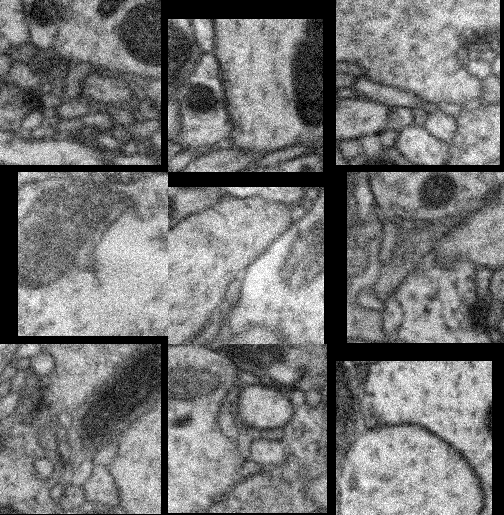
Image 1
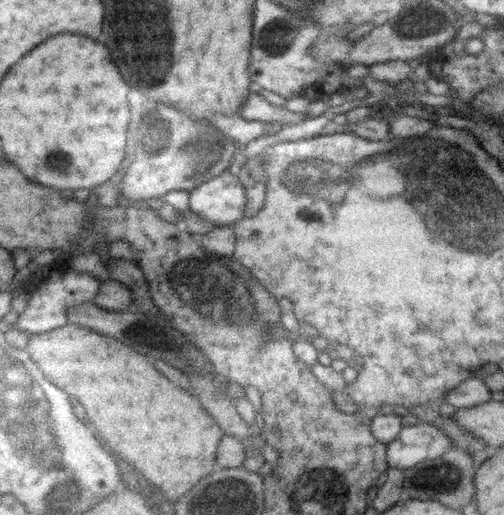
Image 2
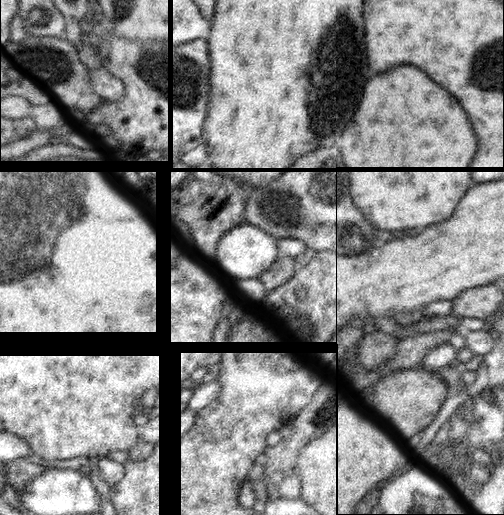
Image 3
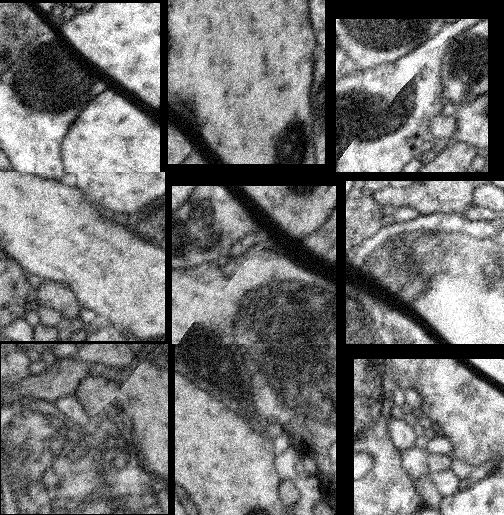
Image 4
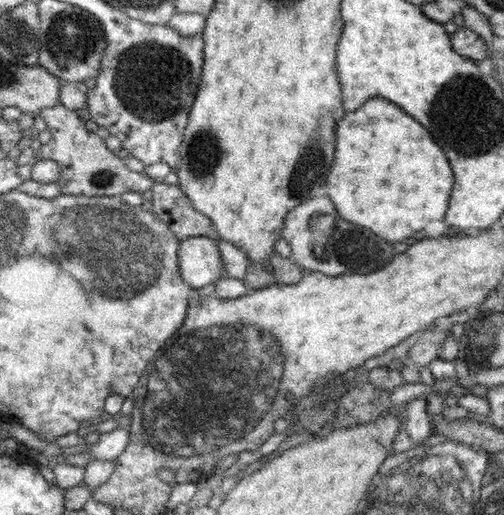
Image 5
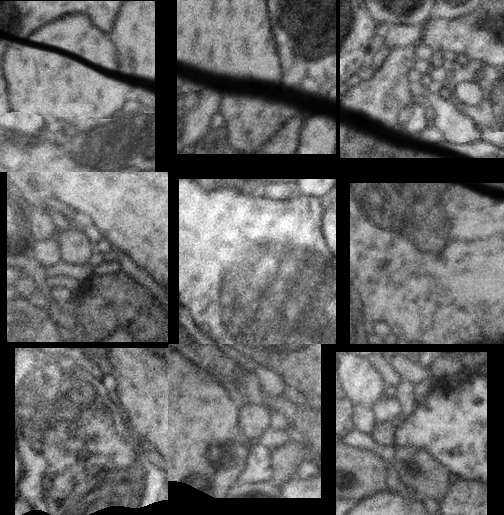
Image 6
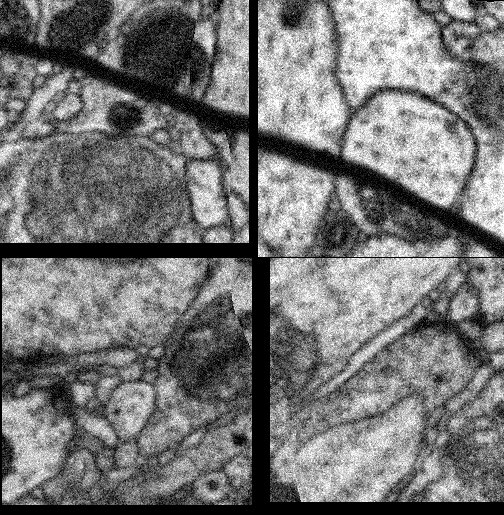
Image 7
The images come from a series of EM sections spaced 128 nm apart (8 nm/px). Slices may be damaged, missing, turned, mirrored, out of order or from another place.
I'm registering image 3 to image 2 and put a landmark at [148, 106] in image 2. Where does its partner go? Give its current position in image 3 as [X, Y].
[330, 143]

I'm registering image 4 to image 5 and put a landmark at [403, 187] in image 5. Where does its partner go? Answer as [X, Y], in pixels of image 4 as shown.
[114, 156]

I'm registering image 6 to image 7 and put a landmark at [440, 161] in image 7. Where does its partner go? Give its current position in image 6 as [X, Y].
[34, 66]

